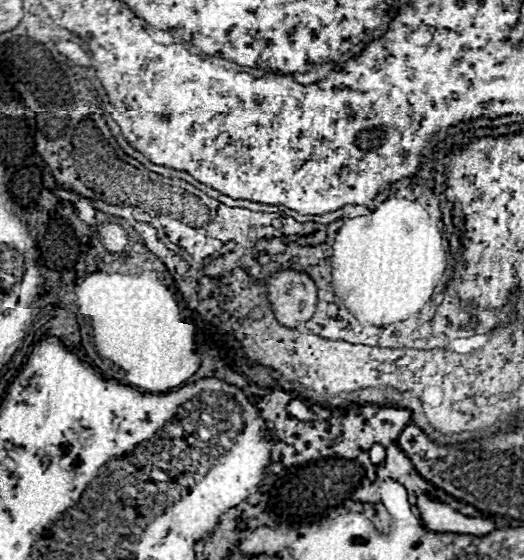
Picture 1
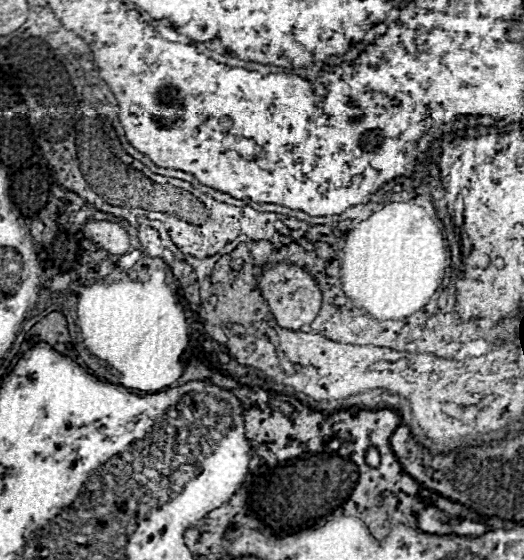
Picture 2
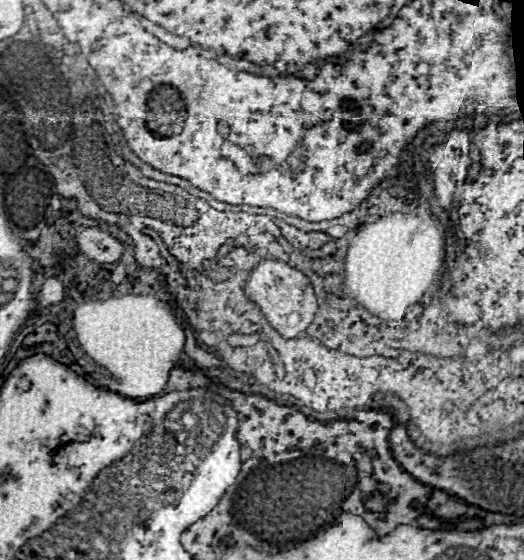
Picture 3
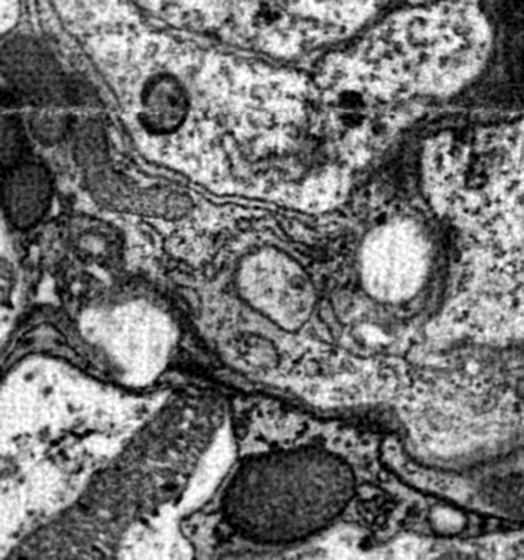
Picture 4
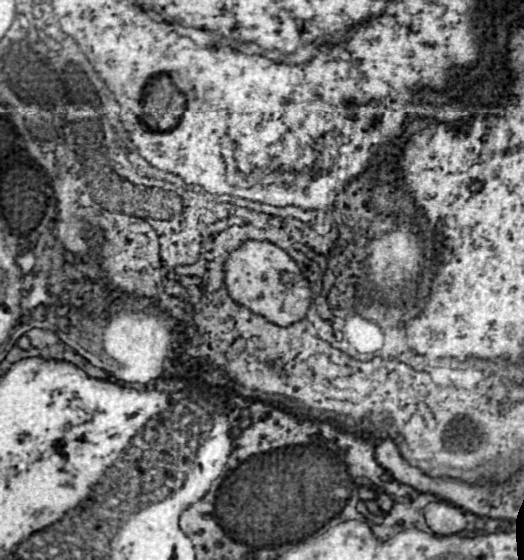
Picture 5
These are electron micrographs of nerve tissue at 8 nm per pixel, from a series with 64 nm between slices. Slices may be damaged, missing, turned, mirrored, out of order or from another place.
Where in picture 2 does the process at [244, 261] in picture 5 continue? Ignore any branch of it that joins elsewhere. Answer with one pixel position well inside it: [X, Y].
[294, 297]

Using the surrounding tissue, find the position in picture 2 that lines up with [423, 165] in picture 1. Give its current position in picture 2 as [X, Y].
[429, 166]

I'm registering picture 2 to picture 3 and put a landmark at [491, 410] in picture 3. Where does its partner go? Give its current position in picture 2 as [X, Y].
[490, 416]

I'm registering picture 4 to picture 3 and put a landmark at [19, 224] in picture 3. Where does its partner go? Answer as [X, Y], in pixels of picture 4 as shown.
[20, 218]

